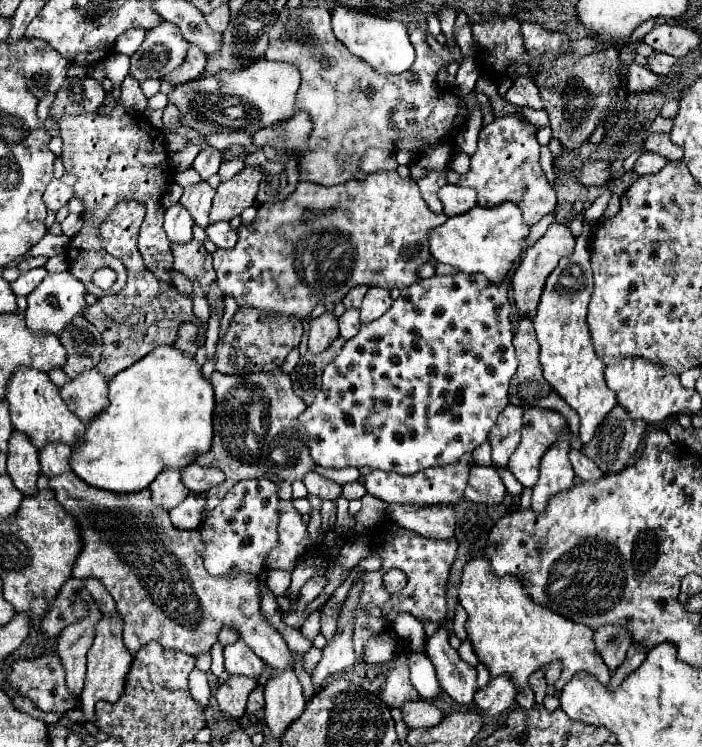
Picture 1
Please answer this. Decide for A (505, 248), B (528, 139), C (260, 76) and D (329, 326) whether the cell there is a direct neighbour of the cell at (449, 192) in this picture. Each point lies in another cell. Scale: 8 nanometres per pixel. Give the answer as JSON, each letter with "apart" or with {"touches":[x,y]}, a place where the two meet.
{"A":{"touches":[464,213]},"B":{"touches":[472,190]},"C":"apart","D":"apart"}

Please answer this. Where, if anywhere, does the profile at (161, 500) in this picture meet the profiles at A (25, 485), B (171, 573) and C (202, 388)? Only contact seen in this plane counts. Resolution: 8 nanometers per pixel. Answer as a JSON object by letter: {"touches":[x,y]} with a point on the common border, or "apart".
{"A":"apart","B":{"touches":[155,503]},"C":{"touches":[163,472]}}

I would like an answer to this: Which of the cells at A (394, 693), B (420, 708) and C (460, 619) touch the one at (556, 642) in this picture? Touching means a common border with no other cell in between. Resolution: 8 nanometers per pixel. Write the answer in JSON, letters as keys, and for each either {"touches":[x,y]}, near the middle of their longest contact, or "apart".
{"A":"apart","B":"apart","C":{"touches":[467,619]}}

